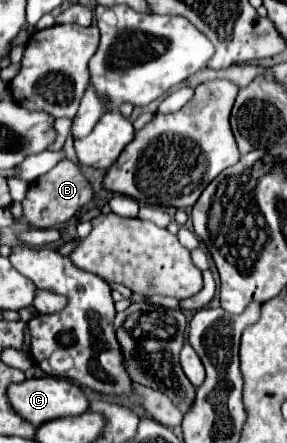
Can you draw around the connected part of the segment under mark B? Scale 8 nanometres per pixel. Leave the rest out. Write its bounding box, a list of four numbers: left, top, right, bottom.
[17,159,97,229]

